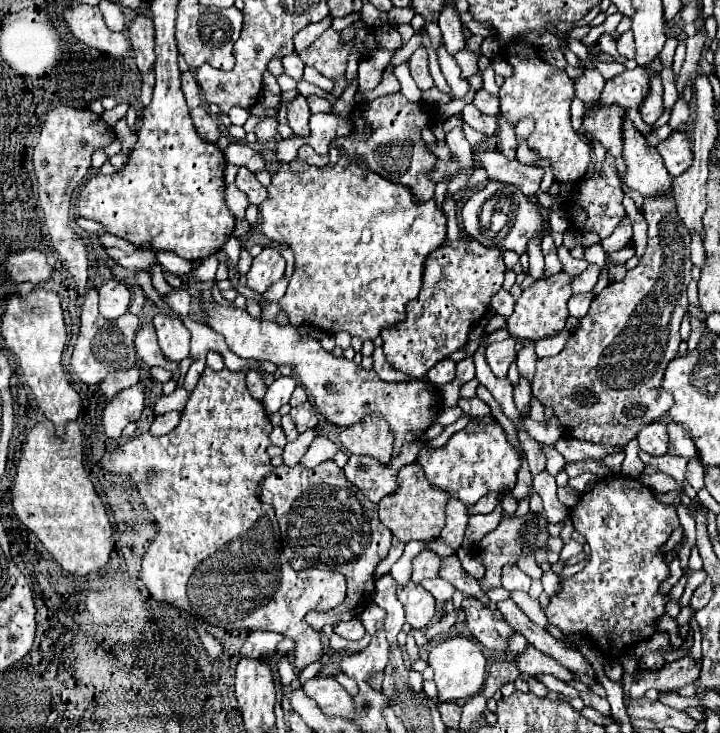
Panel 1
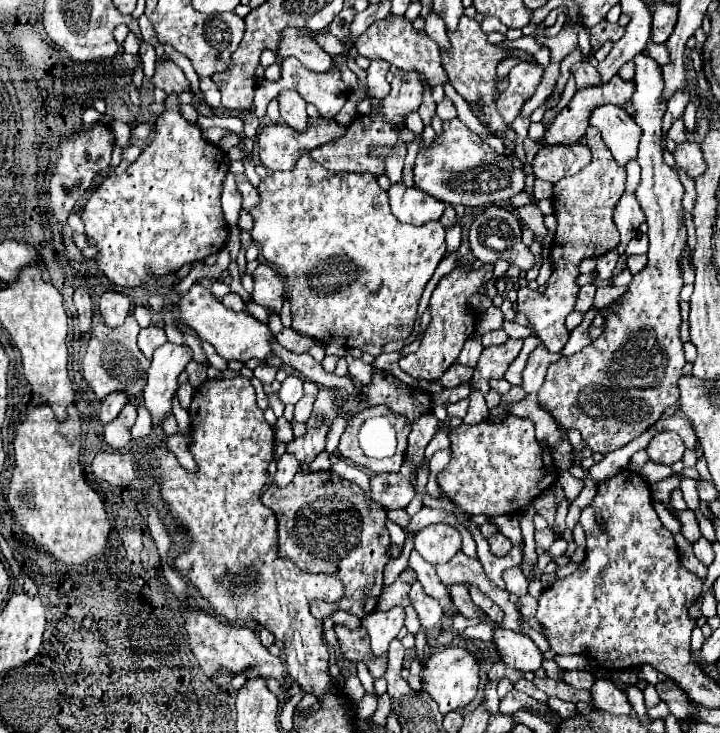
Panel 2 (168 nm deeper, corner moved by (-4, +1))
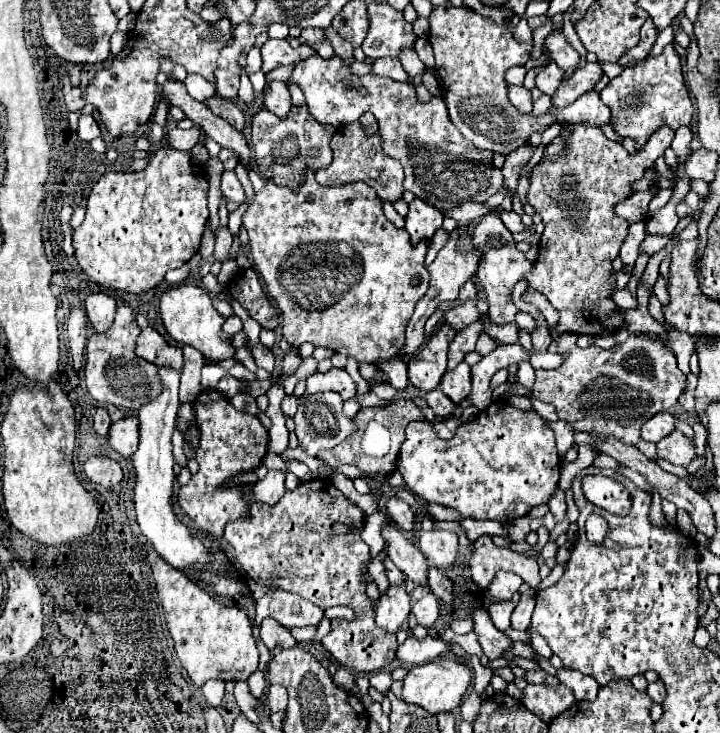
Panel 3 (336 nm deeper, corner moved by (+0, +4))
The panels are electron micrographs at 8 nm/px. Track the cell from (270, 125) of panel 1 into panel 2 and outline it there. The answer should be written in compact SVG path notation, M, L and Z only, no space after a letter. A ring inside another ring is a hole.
M243 111L239 113L239 117L243 119L243 137L257 137L257 129L259 129L259 119L251 113L251 111Z

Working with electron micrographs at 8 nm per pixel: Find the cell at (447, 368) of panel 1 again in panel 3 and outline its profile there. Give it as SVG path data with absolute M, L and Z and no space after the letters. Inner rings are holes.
M461 362L461 364L457 364L457 368L447 370L447 374L443 376L439 388L441 388L455 404L459 404L461 400L467 398L467 394L469 394L469 390L471 390L471 368L469 368L465 362Z

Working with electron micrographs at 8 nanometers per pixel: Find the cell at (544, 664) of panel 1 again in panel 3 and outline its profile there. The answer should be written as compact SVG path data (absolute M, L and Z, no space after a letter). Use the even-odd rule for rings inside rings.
M483 608L475 610L475 614L473 614L473 628L475 628L479 644L481 644L485 656L489 660L501 658L507 650L511 650L513 640L493 626L487 610L483 610Z

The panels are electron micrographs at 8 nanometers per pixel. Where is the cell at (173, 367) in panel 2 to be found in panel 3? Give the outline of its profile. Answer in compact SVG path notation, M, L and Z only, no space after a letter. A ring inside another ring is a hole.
M157 366L157 378L161 382L161 394L141 406L137 412L139 418L139 448L133 456L133 468L137 472L135 482L135 512L141 532L151 540L157 554L169 562L173 568L189 568L189 566L203 566L209 562L209 550L189 534L187 526L181 526L173 508L171 508L171 494L173 494L173 444L171 434L175 426L175 416L179 408L179 372L173 366Z

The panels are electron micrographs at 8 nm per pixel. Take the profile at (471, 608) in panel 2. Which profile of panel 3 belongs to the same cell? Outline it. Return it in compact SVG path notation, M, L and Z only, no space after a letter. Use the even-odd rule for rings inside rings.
M431 568L429 570L429 588L431 592L441 598L445 604L451 604L453 602L453 582L439 570L439 568Z

